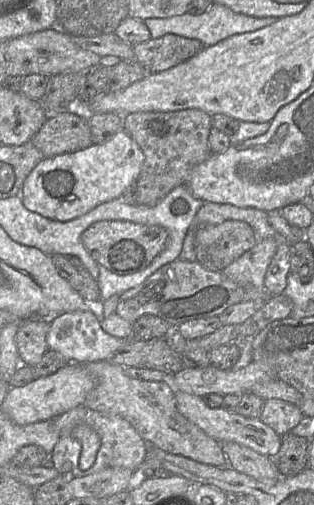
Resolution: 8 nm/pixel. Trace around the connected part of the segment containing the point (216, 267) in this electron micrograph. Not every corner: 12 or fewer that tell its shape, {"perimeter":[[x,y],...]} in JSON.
{"perimeter":[[243,221],[204,226],[196,261],[222,271],[258,241]]}

